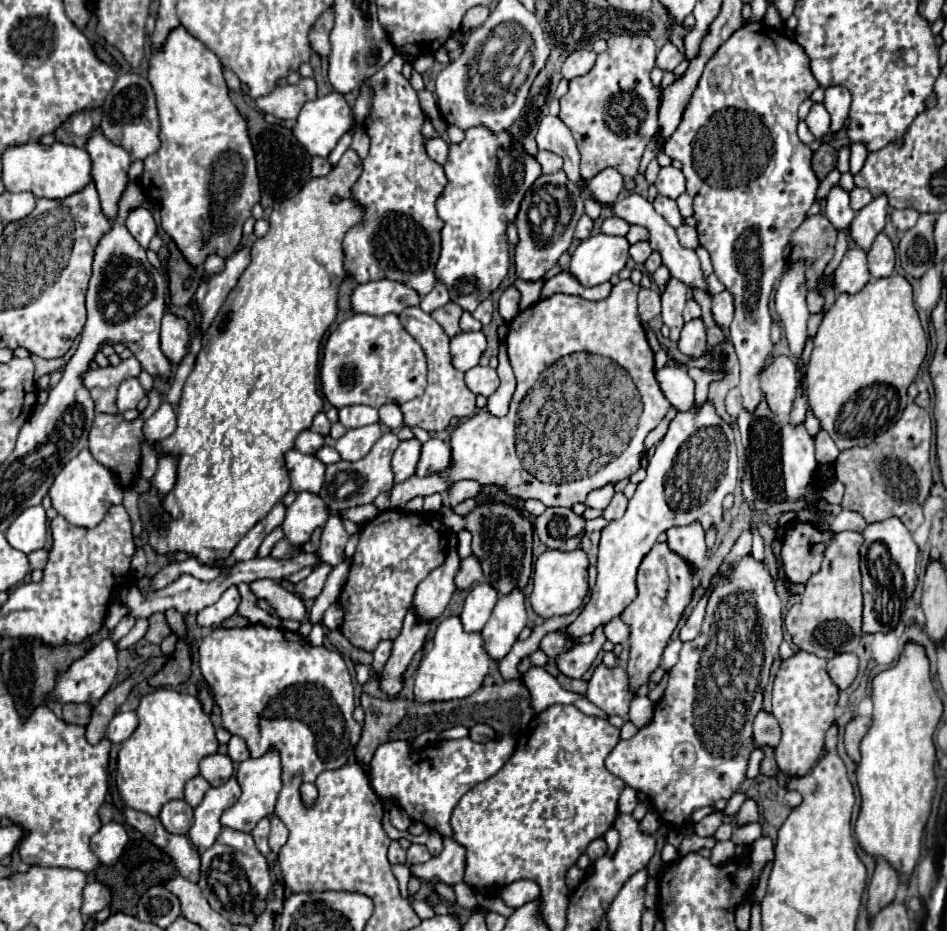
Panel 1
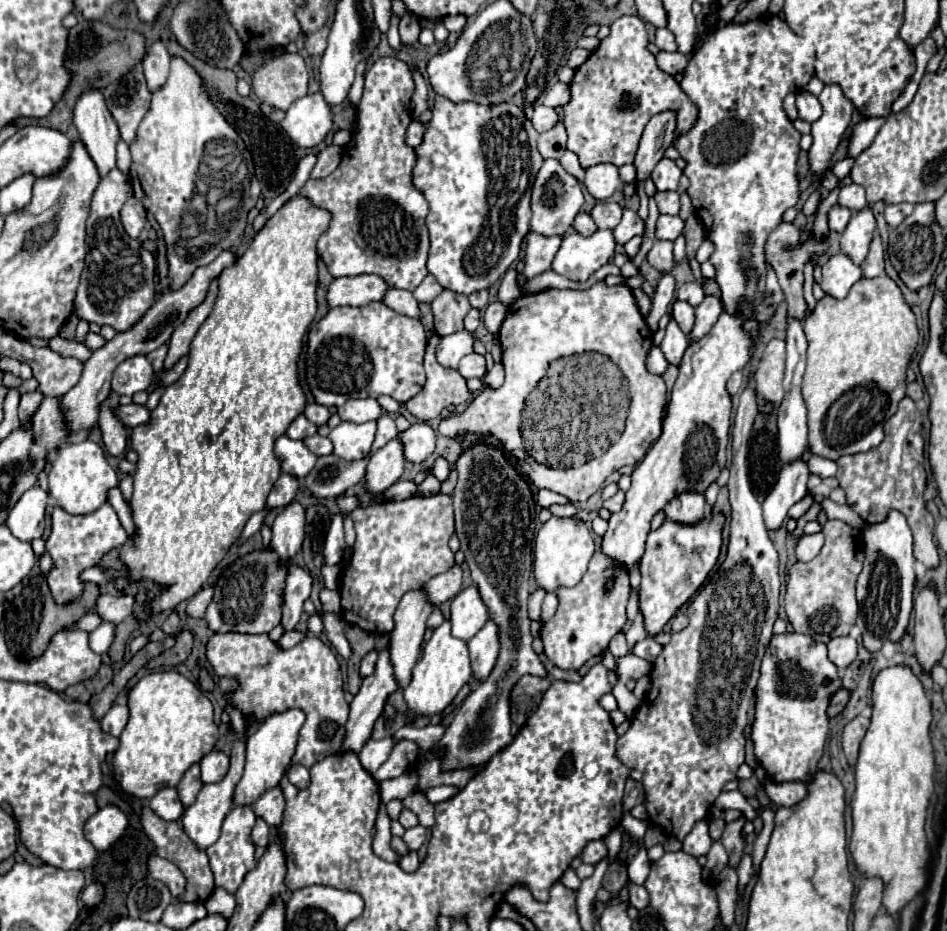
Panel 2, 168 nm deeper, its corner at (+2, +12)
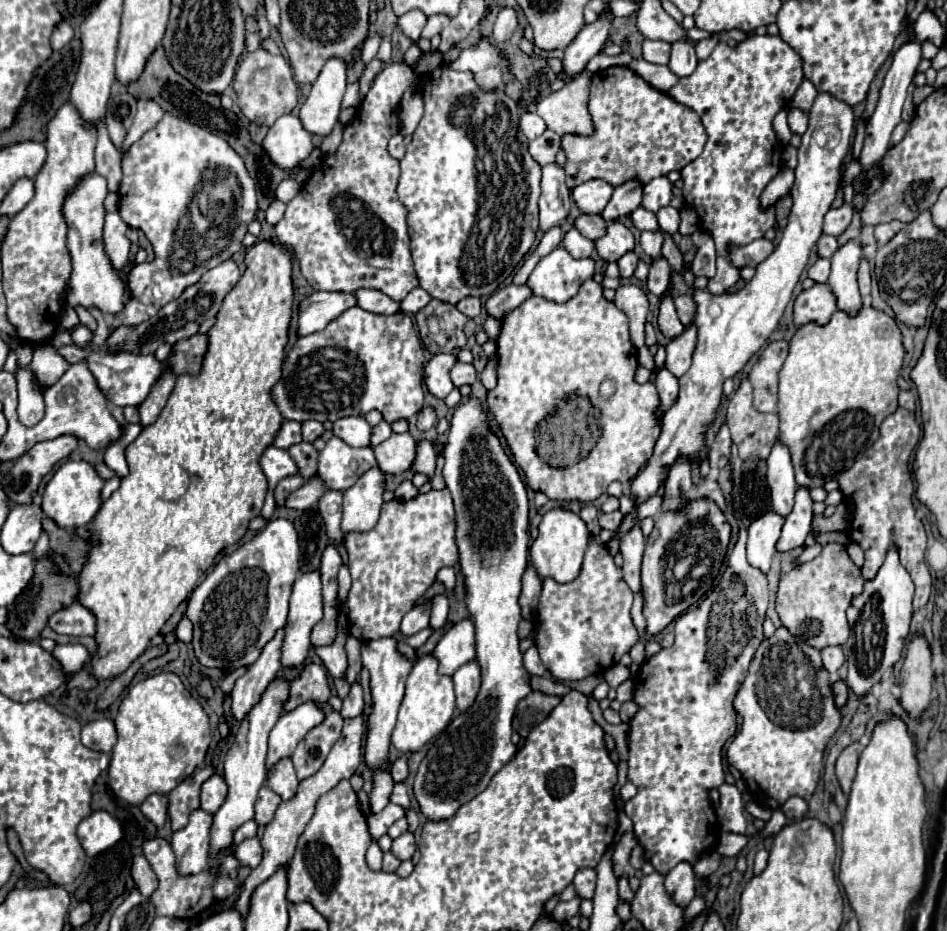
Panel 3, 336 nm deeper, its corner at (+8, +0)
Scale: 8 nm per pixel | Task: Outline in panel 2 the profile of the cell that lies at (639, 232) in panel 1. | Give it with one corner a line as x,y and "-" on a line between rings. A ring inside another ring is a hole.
626,208
622,222
614,228
614,238
618,244
626,244
630,238
634,238
638,234
644,234
644,220
636,212

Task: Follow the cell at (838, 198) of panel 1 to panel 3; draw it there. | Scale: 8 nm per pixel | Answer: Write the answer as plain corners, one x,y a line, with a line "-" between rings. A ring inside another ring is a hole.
822,234
816,248
818,248
818,258
832,258
832,254
838,250
838,242
834,236

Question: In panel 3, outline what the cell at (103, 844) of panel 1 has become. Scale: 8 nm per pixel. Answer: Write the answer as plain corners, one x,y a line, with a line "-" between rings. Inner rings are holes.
96,810
78,824
78,838
86,854
96,856
122,838
122,828
106,810

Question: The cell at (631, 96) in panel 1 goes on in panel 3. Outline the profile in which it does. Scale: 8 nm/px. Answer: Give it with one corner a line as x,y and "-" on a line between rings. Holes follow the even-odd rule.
614,66
592,76
588,110
596,134
592,138
562,138
562,148
566,152
566,186
570,190
594,178
600,178
614,188
628,180
648,184
648,180
654,180
656,176
668,176
672,170
682,170
700,156
706,144
706,130
694,110
652,88
626,66

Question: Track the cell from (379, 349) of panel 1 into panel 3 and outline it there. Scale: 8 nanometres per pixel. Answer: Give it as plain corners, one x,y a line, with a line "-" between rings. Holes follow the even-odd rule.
360,306
348,308
336,320
332,320
322,332
314,332
298,338
292,350
284,358
282,378
274,384
270,396
276,402
284,420
318,420
336,422
346,416
364,416
372,408
382,412
386,422
396,422
400,418
410,418
422,410
424,400
424,350
420,338
414,330
414,322
404,312
392,316
372,314

